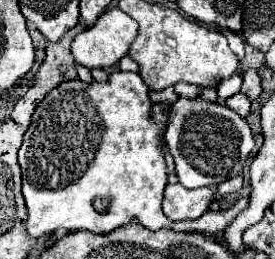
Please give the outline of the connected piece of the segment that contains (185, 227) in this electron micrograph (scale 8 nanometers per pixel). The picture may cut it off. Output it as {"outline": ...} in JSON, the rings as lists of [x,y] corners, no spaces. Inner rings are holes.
{"outline":[[[114,72],[110,74],[110,80],[108,82],[82,82],[82,80],[66,80],[62,82],[58,88],[54,88],[54,92],[48,92],[46,98],[38,104],[38,108],[34,110],[32,114],[32,124],[30,128],[26,130],[24,134],[24,144],[18,152],[18,160],[20,160],[20,166],[22,166],[22,194],[24,194],[24,200],[26,200],[26,208],[28,208],[28,222],[26,222],[26,230],[30,236],[46,236],[46,234],[52,234],[54,230],[58,228],[64,228],[68,232],[74,232],[74,230],[88,230],[88,232],[94,232],[94,234],[108,234],[112,230],[116,230],[118,226],[130,222],[132,218],[138,218],[148,230],[158,230],[158,228],[172,228],[177,232],[204,232],[204,234],[214,234],[214,232],[220,232],[224,230],[234,218],[236,214],[246,208],[249,202],[249,197],[243,197],[239,199],[230,210],[226,212],[206,212],[197,220],[187,220],[172,222],[164,216],[162,212],[162,200],[164,194],[164,188],[166,188],[166,160],[164,160],[164,152],[162,152],[162,146],[164,146],[164,132],[166,132],[166,126],[162,124],[162,128],[158,128],[158,124],[154,124],[154,120],[150,120],[150,108],[152,108],[152,100],[148,96],[148,86],[142,82],[142,78],[136,74],[136,72]]]}

